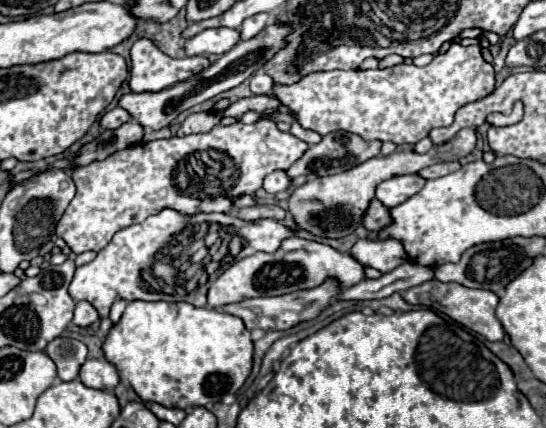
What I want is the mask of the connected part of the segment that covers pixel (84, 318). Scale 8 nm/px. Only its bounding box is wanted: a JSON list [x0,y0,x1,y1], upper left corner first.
[74,302,98,328]

